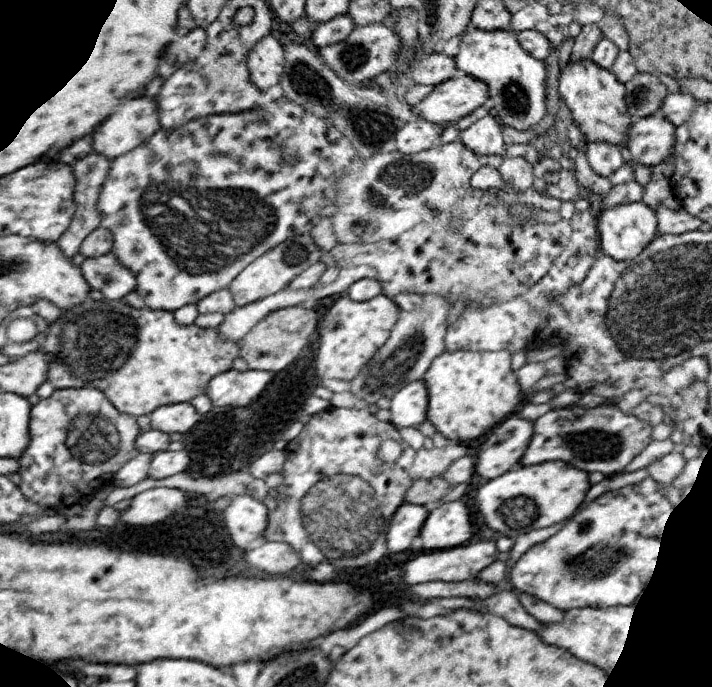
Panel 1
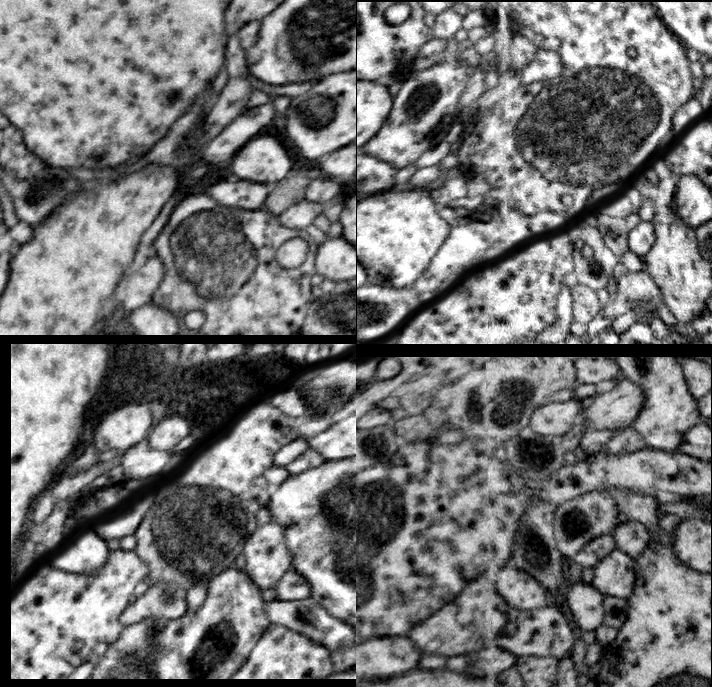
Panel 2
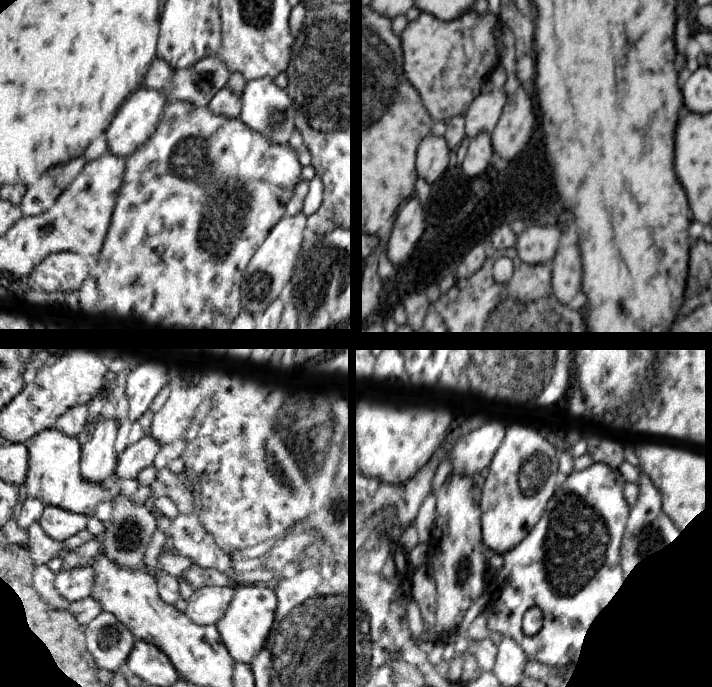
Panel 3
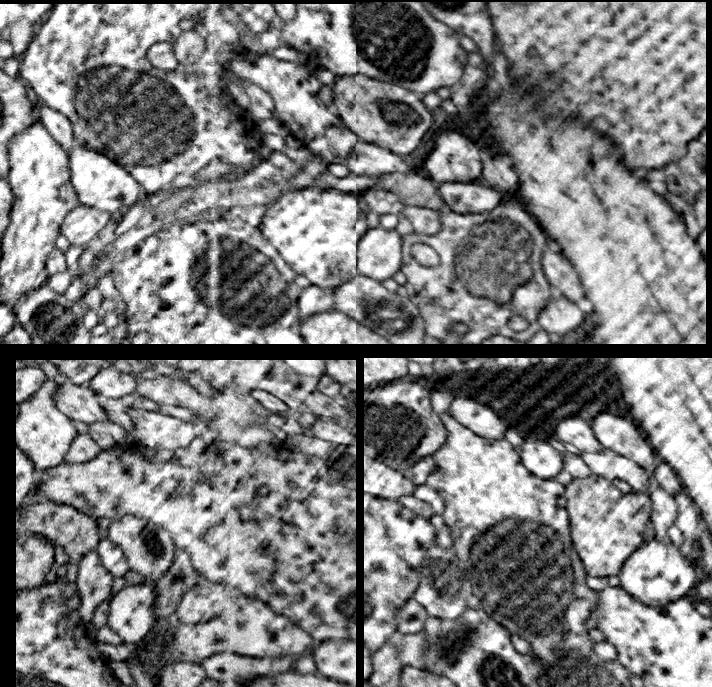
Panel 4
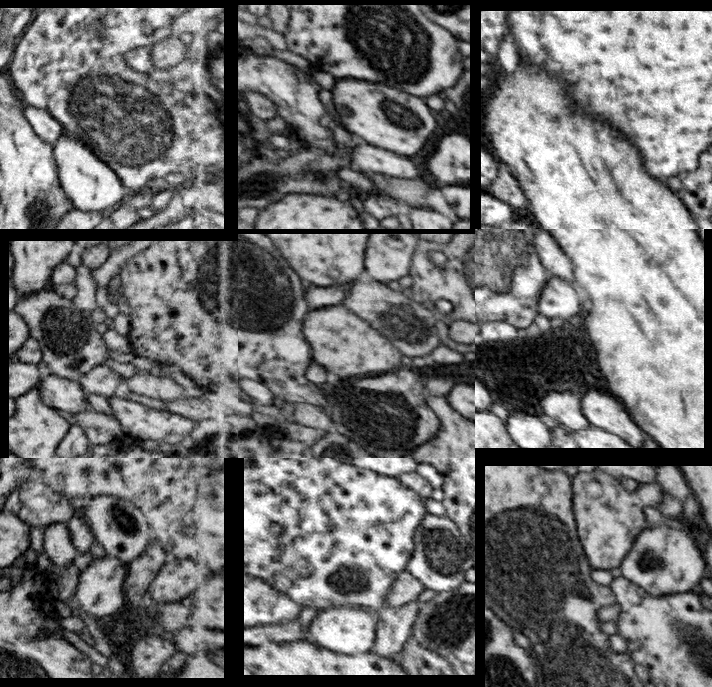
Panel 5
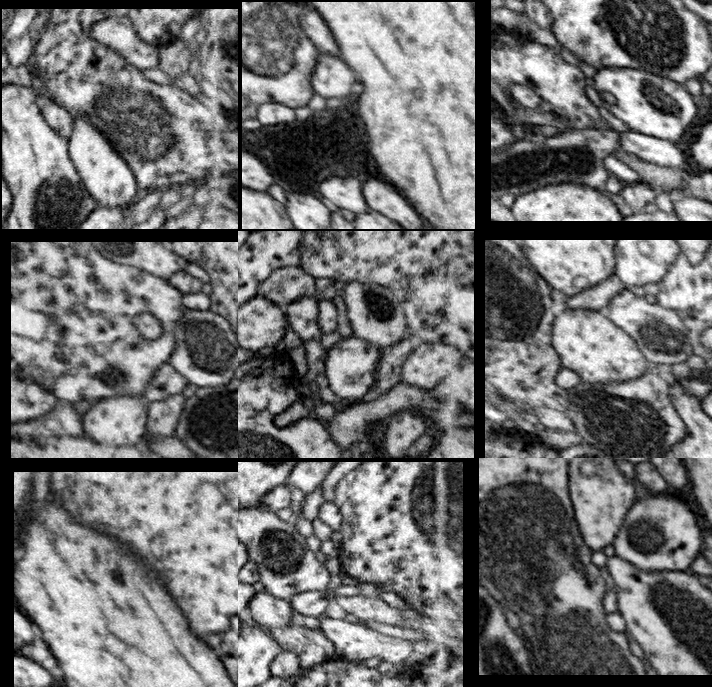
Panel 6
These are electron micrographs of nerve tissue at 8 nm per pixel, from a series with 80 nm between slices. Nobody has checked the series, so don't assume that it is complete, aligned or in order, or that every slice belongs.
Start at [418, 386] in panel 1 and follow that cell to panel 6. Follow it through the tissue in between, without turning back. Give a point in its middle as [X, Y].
[643, 258]

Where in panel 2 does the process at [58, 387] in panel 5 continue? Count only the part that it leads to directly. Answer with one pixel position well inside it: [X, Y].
[615, 411]

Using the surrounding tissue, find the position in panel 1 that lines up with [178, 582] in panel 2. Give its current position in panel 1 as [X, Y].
[39, 331]

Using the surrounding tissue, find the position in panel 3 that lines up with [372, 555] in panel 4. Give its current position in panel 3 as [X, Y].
[230, 185]

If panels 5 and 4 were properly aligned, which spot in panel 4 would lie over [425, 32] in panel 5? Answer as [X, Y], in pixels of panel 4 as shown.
[423, 29]

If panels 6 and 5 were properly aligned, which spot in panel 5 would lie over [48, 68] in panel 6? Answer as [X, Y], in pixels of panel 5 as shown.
[33, 67]

